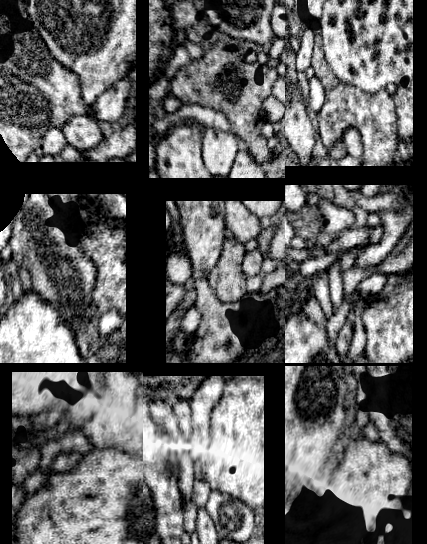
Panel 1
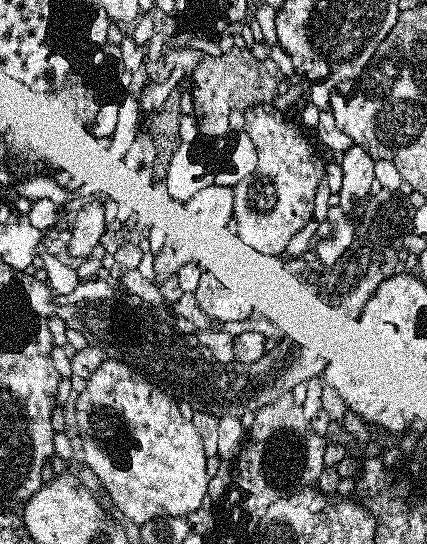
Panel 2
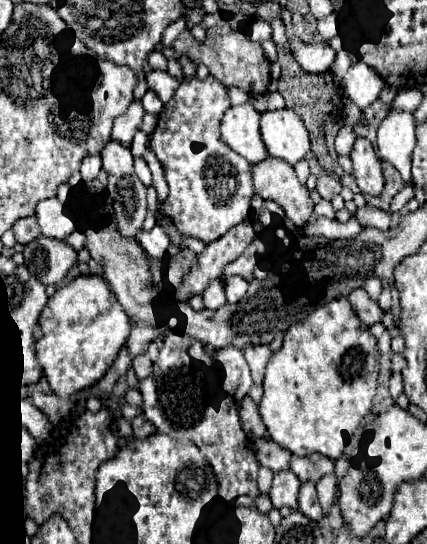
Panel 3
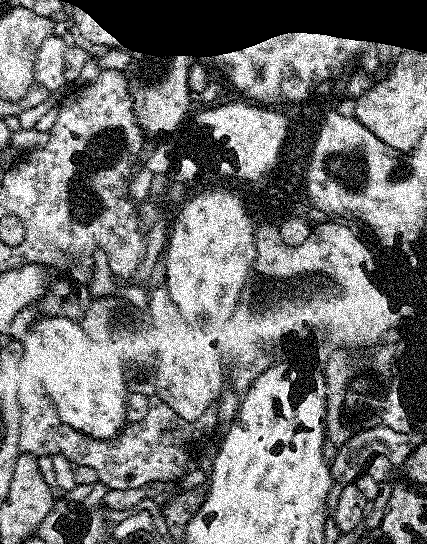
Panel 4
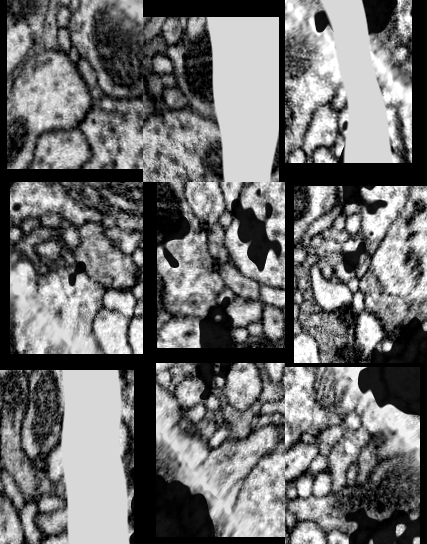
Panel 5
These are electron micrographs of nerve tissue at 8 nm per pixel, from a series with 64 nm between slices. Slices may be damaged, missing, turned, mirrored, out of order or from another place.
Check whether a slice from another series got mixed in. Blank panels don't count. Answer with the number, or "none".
4

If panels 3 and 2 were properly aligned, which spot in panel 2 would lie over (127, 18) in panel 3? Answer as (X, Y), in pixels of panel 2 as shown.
(324, 37)

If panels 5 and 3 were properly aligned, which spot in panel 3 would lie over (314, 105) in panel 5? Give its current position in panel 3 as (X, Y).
(113, 116)

